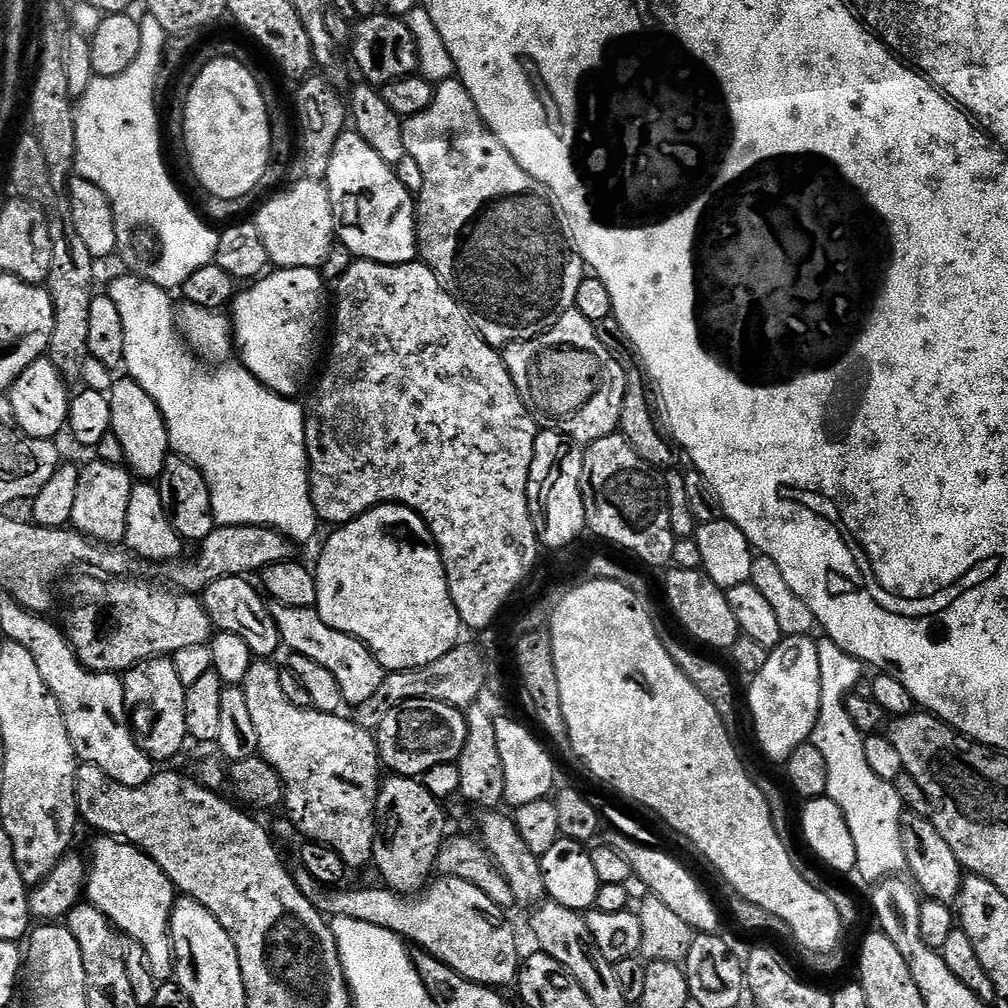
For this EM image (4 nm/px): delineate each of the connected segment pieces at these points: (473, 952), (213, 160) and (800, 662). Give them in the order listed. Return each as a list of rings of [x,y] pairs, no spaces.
[[[302,867],[294,872],[298,890],[323,912],[325,917],[354,918],[354,922],[370,922],[382,926],[403,938],[419,951],[429,952],[434,958],[446,962],[450,970],[458,970],[462,978],[484,984],[487,988],[503,989],[503,984],[515,985],[522,963],[522,952],[516,949],[516,936],[504,925],[505,909],[498,907],[478,886],[462,882],[462,878],[440,876],[433,879],[409,904],[388,904],[387,887],[356,888],[350,892],[329,890],[319,884]]]
[[[211,60],[198,74],[198,78],[192,83],[191,88],[187,89],[186,96],[188,96],[188,101],[184,104],[184,144],[188,147],[188,160],[192,163],[192,172],[196,175],[197,182],[208,191],[209,197],[218,200],[242,198],[246,194],[250,194],[258,186],[262,174],[266,174],[269,160],[273,159],[272,127],[268,121],[268,102],[266,93],[258,86],[256,76],[243,60]]]
[[[811,635],[786,636],[777,648],[771,649],[766,666],[751,677],[748,708],[756,727],[756,740],[772,760],[786,762],[798,746],[809,743],[820,713],[820,679],[818,646]]]

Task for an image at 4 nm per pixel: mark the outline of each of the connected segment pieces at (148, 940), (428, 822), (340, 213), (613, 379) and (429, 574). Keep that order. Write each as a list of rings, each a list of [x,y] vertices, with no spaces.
[[[103,834],[95,838],[97,840],[92,844],[86,885],[87,903],[102,910],[112,927],[123,933],[131,943],[142,946],[148,959],[148,969],[156,981],[171,981],[174,961],[172,939],[168,931],[172,908],[178,899],[176,887],[147,854],[133,844]]]
[[[392,774],[381,783],[376,794],[376,837],[372,859],[374,868],[385,880],[381,881],[393,893],[416,894],[429,883],[440,846],[446,839],[444,808],[445,805],[436,800],[419,779]]]
[[[346,130],[334,142],[334,154],[330,158],[330,170],[326,177],[330,206],[336,219],[336,238],[352,252],[353,257],[373,260],[379,264],[411,264],[417,259],[416,200],[402,182],[398,182],[393,165],[382,162],[374,150],[355,130]]]
[[[575,310],[567,312],[553,328],[533,340],[519,340],[503,349],[504,365],[512,376],[514,386],[541,429],[561,432],[573,442],[587,446],[598,438],[613,435],[619,429],[622,402],[628,385],[625,365],[616,361],[616,356],[600,341],[597,325]]]
[[[379,504],[333,532],[336,533],[320,552],[320,561],[314,564],[318,586],[315,609],[327,624],[357,636],[388,672],[430,666],[430,662],[438,662],[442,654],[456,647],[462,633],[460,615],[450,598],[440,551],[426,522],[415,510],[402,504]]]

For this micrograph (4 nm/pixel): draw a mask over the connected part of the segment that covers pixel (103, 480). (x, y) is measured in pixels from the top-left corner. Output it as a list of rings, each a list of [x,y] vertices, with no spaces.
[[[93,459],[93,464],[83,465],[78,478],[78,495],[74,497],[74,514],[71,527],[90,540],[109,546],[124,544],[126,510],[130,510],[130,494],[134,477],[127,467],[107,464]]]

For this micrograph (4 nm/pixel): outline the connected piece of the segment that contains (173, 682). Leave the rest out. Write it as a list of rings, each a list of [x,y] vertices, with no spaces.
[[[154,656],[150,660],[144,660],[135,664],[123,673],[124,681],[124,705],[128,711],[128,722],[132,725],[132,737],[134,742],[154,762],[160,760],[172,760],[184,748],[184,743],[189,743],[190,737],[186,730],[186,694],[188,689],[182,686],[178,678],[178,670],[174,670],[174,662],[171,658]]]

